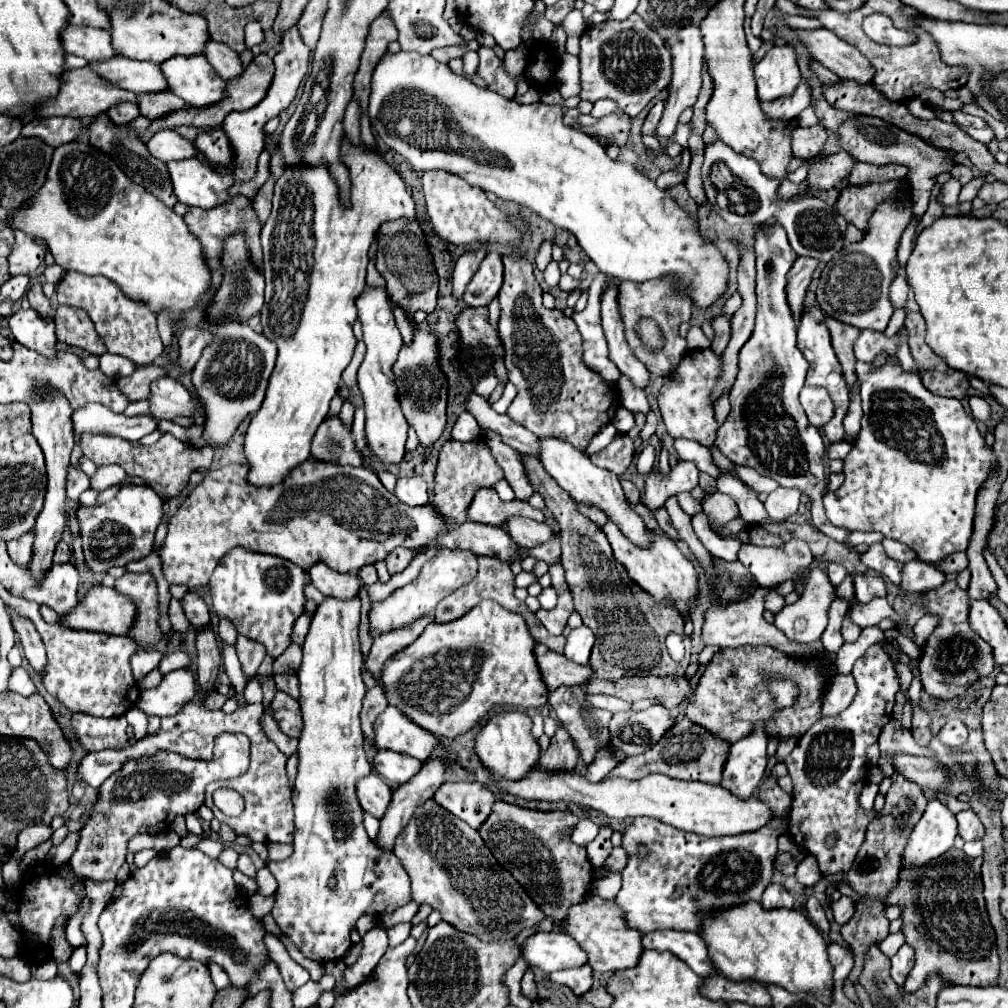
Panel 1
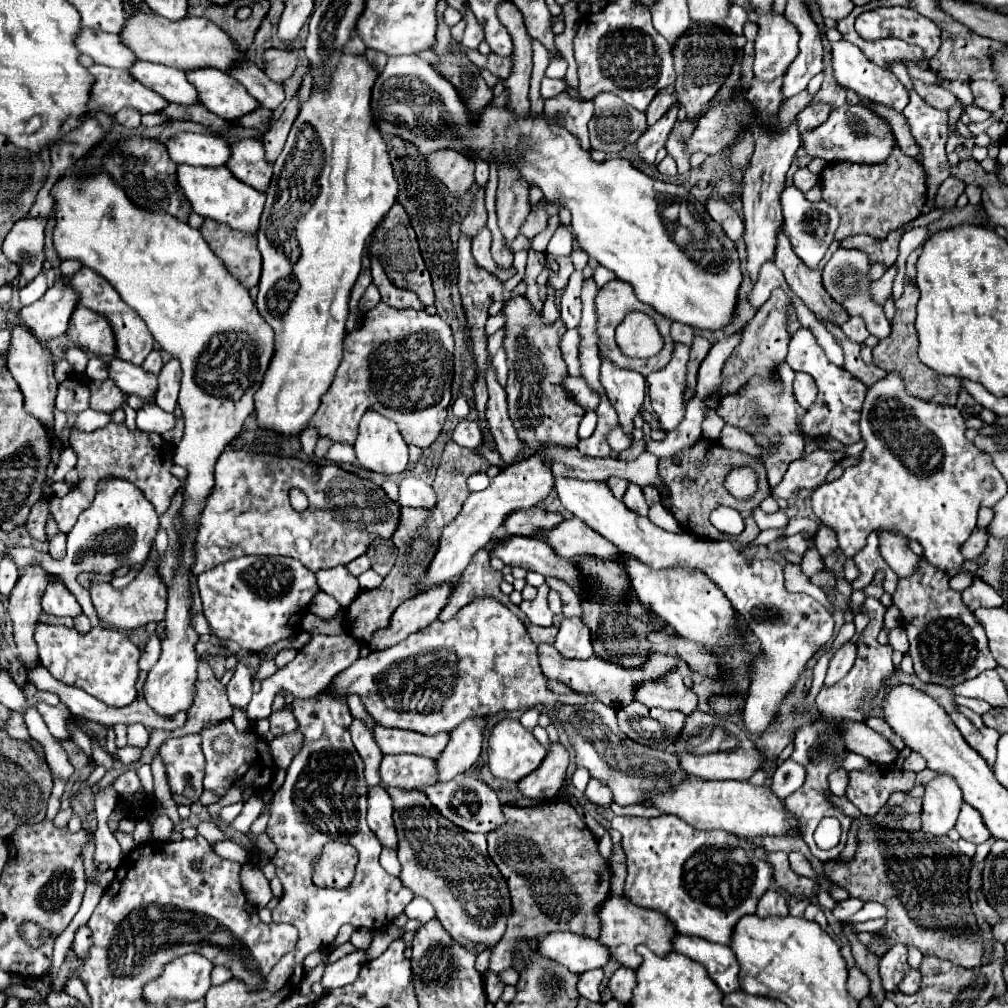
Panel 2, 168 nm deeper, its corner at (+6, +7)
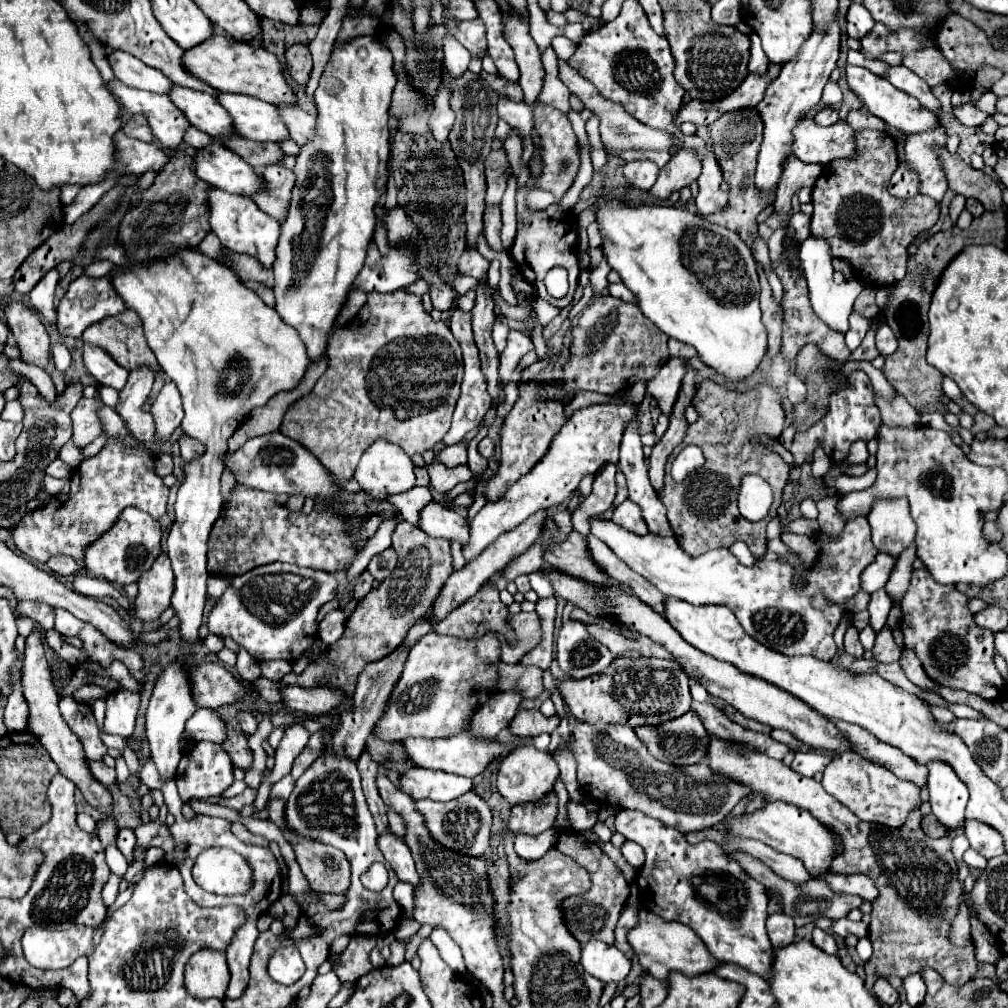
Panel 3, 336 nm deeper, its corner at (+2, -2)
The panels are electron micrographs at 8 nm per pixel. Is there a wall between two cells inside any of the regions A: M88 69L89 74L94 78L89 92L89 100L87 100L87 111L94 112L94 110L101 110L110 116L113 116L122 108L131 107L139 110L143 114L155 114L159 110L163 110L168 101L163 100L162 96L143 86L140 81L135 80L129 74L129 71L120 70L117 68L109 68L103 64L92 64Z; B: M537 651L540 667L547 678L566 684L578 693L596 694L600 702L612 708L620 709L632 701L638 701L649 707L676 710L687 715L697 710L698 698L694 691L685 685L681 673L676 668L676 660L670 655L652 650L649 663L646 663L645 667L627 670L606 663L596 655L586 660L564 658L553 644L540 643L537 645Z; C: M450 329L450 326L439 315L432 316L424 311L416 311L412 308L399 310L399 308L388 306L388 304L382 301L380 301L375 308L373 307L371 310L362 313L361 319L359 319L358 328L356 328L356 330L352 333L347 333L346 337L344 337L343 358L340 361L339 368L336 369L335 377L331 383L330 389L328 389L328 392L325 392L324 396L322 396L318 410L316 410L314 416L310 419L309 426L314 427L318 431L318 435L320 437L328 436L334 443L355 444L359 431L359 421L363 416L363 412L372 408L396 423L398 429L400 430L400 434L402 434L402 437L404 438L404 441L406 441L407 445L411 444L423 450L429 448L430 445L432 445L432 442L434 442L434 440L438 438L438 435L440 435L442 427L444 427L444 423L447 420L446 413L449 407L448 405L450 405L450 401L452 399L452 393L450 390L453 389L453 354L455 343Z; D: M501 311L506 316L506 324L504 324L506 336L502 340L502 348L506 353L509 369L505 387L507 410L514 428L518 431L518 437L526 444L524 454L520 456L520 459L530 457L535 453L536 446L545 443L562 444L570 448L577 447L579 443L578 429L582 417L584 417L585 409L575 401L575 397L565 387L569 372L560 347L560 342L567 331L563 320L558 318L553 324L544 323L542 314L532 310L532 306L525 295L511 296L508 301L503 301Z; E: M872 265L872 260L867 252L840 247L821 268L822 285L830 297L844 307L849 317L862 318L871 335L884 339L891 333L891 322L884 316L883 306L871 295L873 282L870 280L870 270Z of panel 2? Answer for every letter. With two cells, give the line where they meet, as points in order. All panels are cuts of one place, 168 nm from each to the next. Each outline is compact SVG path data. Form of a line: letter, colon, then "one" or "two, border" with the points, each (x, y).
A: one
B: two, border (675, 667), (660, 676), (637, 681), (630, 688), (630, 696), (633, 700)
C: one
D: one
E: one

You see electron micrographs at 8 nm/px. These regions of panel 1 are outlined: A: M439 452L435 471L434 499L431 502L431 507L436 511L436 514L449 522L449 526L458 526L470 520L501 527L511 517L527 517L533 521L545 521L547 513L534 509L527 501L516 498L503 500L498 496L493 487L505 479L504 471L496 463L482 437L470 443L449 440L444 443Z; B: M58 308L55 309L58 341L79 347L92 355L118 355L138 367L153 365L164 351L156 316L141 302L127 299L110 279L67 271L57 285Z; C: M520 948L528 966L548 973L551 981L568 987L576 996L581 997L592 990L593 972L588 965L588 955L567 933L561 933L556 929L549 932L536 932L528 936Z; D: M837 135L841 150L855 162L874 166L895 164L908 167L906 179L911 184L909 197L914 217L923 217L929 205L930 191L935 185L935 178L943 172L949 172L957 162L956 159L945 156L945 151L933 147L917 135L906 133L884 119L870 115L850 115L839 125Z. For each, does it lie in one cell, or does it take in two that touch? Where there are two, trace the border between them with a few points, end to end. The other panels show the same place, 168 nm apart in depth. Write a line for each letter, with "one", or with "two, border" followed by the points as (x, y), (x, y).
A: two, border (492, 488), (485, 486), (473, 495), (466, 509), (468, 519)
B: two, border (60, 305), (65, 304), (80, 308), (92, 321), (94, 330), (103, 341), (107, 352)
C: two, border (587, 964), (558, 970), (549, 974)
D: one

